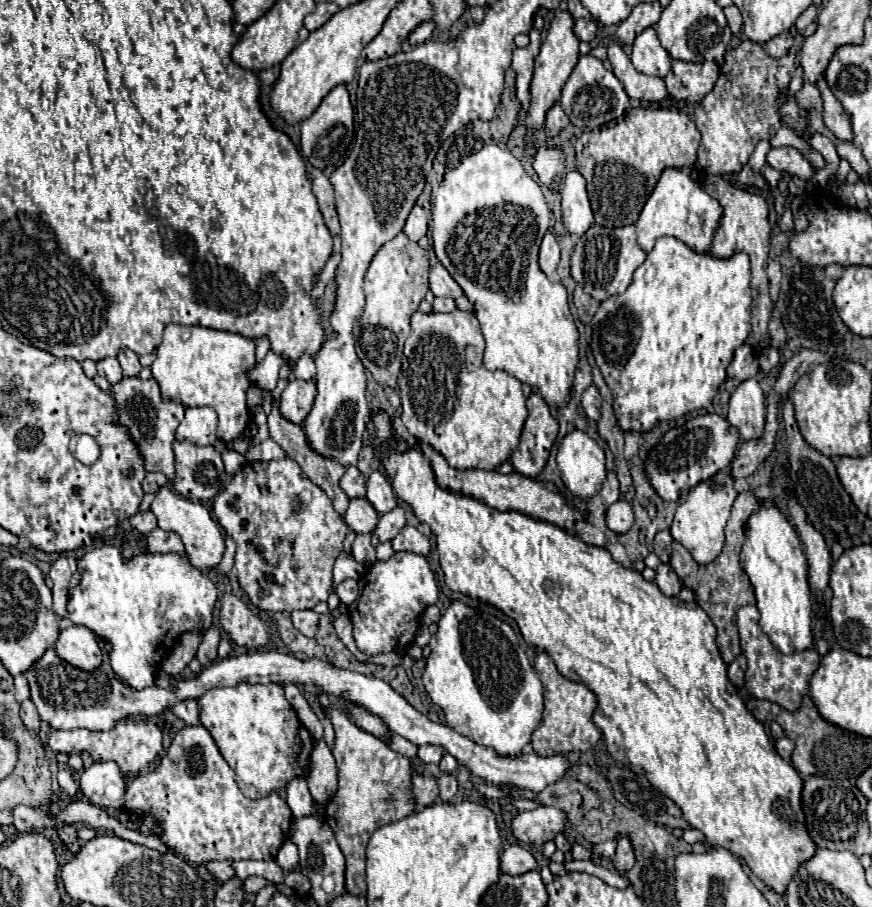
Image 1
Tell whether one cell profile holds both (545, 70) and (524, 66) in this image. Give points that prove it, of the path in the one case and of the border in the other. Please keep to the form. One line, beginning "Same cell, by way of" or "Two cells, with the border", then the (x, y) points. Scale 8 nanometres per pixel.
Two cells, with the border (523, 118), (530, 104), (530, 83), (532, 82), (535, 60), (538, 56), (538, 53), (540, 52), (540, 47), (543, 43), (544, 35)

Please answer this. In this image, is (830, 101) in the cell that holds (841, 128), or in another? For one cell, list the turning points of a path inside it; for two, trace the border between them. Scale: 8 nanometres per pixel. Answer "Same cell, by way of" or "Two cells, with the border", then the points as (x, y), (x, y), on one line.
Same cell, by way of (835, 115)

